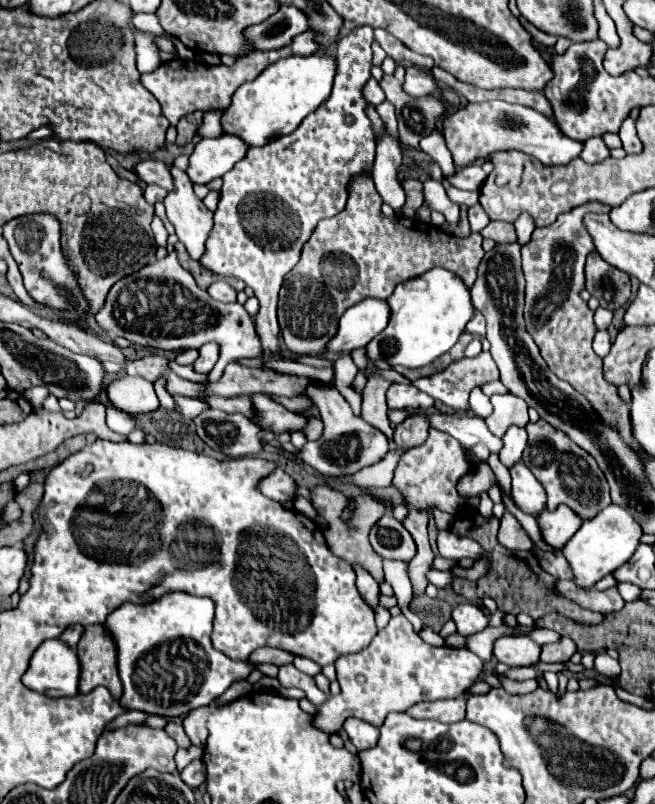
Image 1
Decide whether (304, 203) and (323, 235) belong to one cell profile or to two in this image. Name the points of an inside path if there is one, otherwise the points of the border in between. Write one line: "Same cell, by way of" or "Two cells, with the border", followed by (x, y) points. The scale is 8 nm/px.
Two cells, with the border (296, 264), (300, 261), (304, 244), (309, 242), (318, 222), (323, 219), (333, 218), (336, 214), (342, 212), (347, 206), (348, 199)

